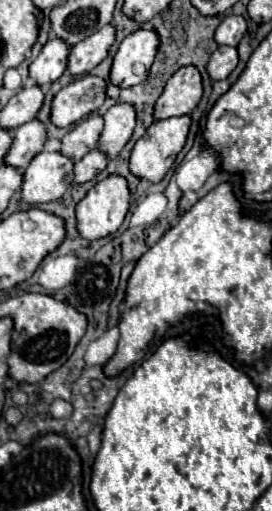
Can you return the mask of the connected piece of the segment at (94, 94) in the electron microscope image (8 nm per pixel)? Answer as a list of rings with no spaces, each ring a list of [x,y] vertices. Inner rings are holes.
[[[87,74],[61,88],[51,106],[51,120],[57,126],[75,124],[89,112],[95,112],[105,102],[107,82],[101,76]]]

